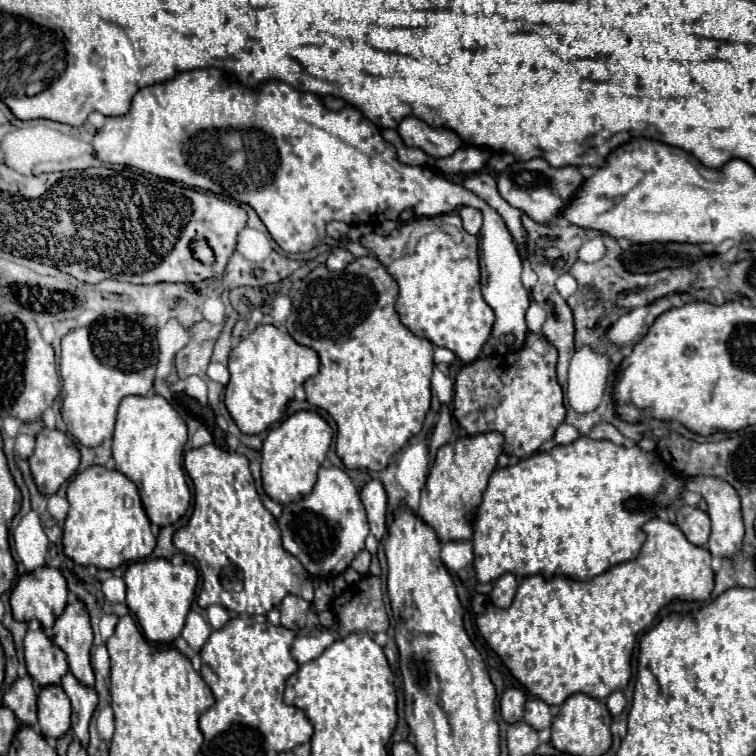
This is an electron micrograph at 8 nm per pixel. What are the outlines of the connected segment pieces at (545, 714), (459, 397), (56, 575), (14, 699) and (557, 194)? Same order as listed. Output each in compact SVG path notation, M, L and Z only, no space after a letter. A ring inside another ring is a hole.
M529 699L525 703L525 723L529 723L535 731L551 727L551 711L549 705L541 699Z
M533 333L527 335L523 349L513 357L493 357L491 361L483 357L465 365L455 377L453 417L469 437L487 431L501 433L505 439L503 451L511 457L533 455L545 441L553 439L555 429L565 419L563 391L555 377L555 365L557 349L545 337Z
M41 567L33 573L25 573L11 593L13 617L23 623L37 621L41 625L41 629L47 633L51 631L55 619L63 613L65 607L67 607L67 583L65 583L63 575L59 571L53 571L51 567Z
M25 677L25 679L17 679L9 691L3 695L3 707L11 709L15 719L25 725L25 727L37 727L37 689L33 687L33 679Z
M531 159L531 161L519 161L509 165L505 171L497 175L497 189L501 197L511 203L513 207L527 213L537 223L549 223L551 219L559 217L561 207L575 195L577 187L581 187L583 175L577 167L551 167L545 159Z

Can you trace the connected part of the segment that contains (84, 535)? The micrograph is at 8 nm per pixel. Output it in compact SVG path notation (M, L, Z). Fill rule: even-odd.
M89 467L69 483L67 501L69 501L69 513L63 529L63 547L65 555L73 559L77 565L83 567L95 565L97 569L117 569L123 563L147 559L153 553L155 535L151 533L151 523L141 505L137 487L125 475L117 471L107 471L105 467Z

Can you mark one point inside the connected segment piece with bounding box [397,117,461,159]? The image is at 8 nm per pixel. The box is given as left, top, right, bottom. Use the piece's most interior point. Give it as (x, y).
(415, 133)

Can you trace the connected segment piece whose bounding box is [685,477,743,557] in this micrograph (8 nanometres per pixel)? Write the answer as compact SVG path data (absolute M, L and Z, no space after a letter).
M691 477L687 483L689 491L699 491L707 505L709 505L709 517L711 517L711 537L707 543L707 549L713 557L733 557L741 551L743 543L743 519L741 519L741 505L737 491L729 487L723 479L717 477Z

